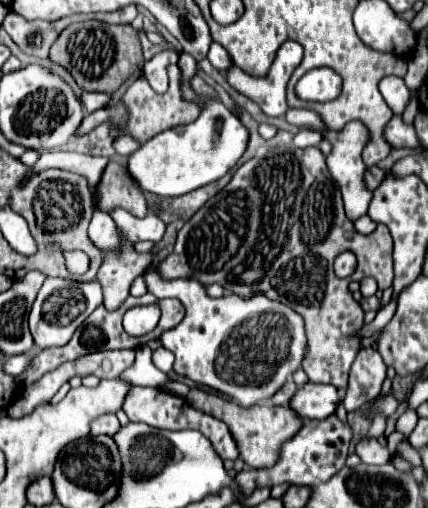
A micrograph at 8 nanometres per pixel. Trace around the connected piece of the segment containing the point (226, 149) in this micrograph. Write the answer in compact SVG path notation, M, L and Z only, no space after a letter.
M182 53L178 69L182 75L180 91L188 91L188 101L196 101L200 105L200 117L190 125L178 125L158 133L158 137L146 141L126 161L128 175L134 179L134 183L142 191L154 193L158 197L180 197L224 177L228 169L236 165L248 145L248 129L232 111L228 111L221 101L192 93L190 79L196 75L194 57Z

